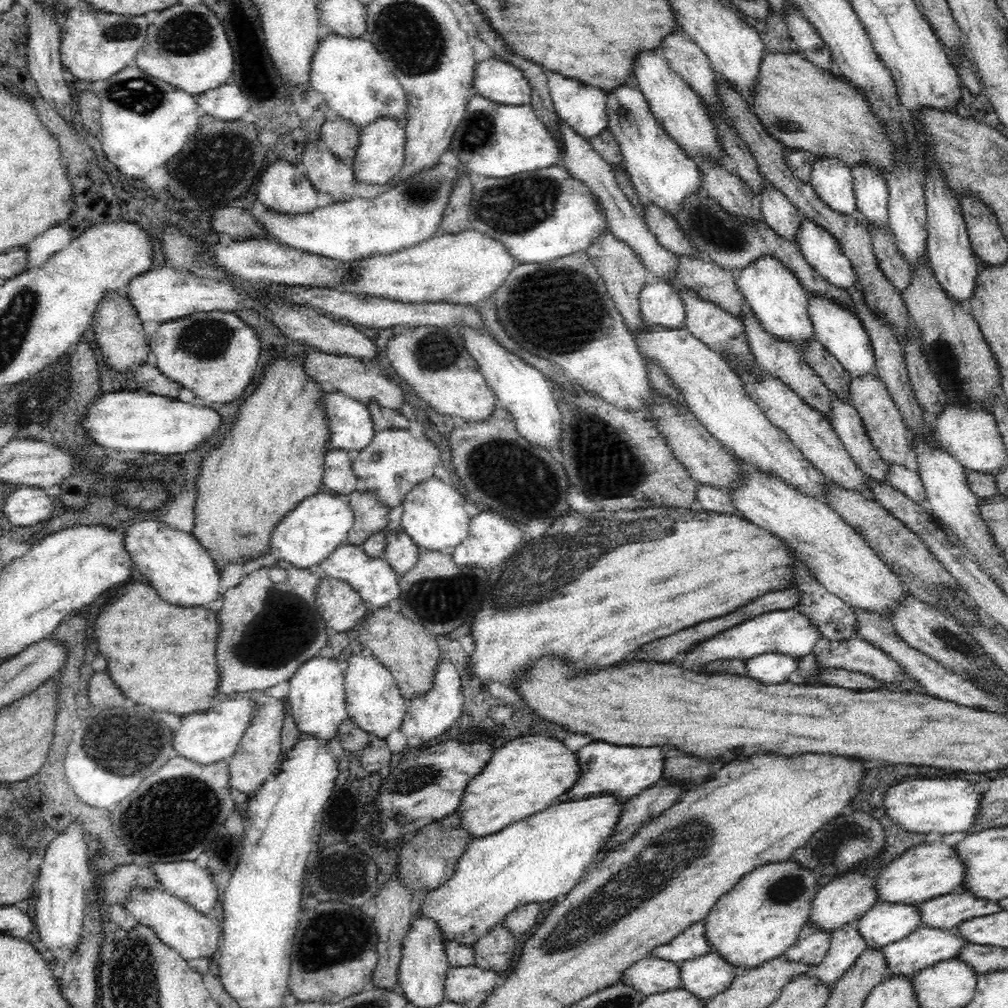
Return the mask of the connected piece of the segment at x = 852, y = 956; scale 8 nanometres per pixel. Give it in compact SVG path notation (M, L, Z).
M857 921L846 922L833 931L830 948L822 962L817 964L814 973L826 984L835 985L847 968L850 968L864 948L867 948L865 937L858 930Z

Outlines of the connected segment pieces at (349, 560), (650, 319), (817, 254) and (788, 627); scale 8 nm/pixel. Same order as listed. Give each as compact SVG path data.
M382 530L370 534L361 545L342 544L335 548L329 556L318 564L323 570L322 576L332 576L350 583L350 586L358 591L358 594L366 602L374 604L375 609L388 606L388 602L398 600L401 596L401 579L391 566L390 562L382 557L385 553L387 540Z
M661 279L643 286L639 293L639 309L644 322L665 326L684 327L686 305L680 292L670 283Z
M801 210L799 216L798 232L794 236L806 262L828 283L837 288L851 288L855 284L856 274L836 237L817 221L803 216Z
M798 608L774 609L772 612L764 612L734 628L717 634L714 638L701 642L701 645L695 646L684 656L680 656L680 664L684 664L686 668L699 670L710 660L720 660L720 658L746 660L772 652L798 659L810 654L820 638L823 638L821 625L817 624L817 621L813 620L808 613L802 612Z

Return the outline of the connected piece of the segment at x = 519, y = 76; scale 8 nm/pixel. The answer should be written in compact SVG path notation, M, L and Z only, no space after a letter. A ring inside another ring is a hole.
M501 57L478 61L473 79L474 92L498 104L530 105L532 87L526 73Z

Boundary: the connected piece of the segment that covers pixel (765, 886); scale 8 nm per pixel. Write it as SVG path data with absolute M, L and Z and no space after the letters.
M791 858L767 861L766 864L758 864L756 868L746 872L733 888L715 903L705 918L706 936L709 937L711 950L721 952L721 955L736 964L739 970L754 968L764 960L785 953L786 948L796 942L803 926L809 920L814 898L820 887L818 877L813 869L806 868Z

